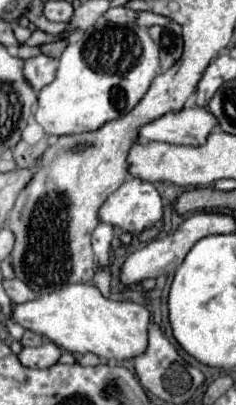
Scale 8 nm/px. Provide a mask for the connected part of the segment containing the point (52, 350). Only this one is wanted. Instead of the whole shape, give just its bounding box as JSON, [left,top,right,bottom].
[18,341,62,369]

